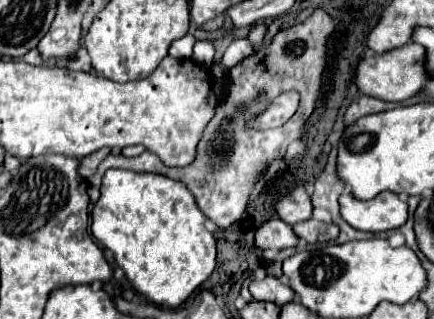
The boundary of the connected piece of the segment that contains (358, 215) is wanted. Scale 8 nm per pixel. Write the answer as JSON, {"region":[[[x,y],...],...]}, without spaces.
{"region":[[[383,191],[381,195],[361,201],[349,193],[339,197],[341,217],[357,231],[389,231],[397,229],[407,221],[407,203],[403,197],[391,191]]]}

